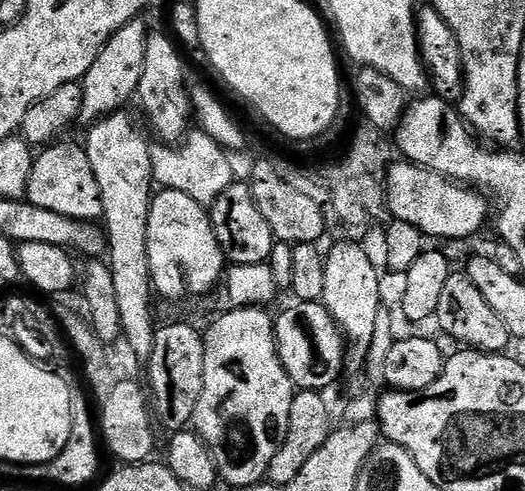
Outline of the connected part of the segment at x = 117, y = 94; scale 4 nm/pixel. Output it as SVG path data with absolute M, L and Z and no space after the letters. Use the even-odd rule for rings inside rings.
M137 19L126 23L102 47L99 60L108 61L108 69L97 67L84 76L82 82L82 111L80 121L95 123L101 117L121 112L128 100L137 96L142 79L142 63L146 61L146 39L150 32L149 26L143 25L143 20Z

